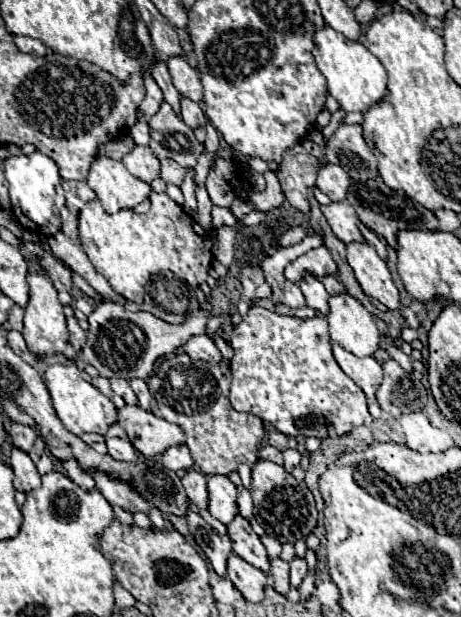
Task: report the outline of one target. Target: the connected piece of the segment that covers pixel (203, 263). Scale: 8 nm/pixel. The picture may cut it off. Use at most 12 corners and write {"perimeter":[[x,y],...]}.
{"perimeter":[[166,193],[78,215],[90,263],[136,303],[152,275],[208,279],[210,235]]}

